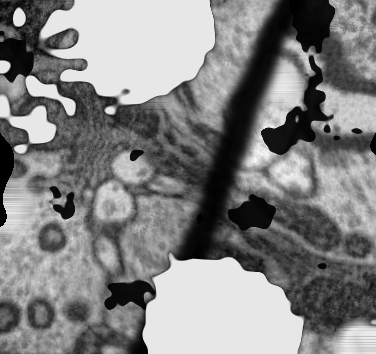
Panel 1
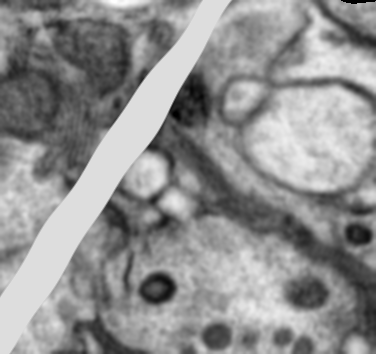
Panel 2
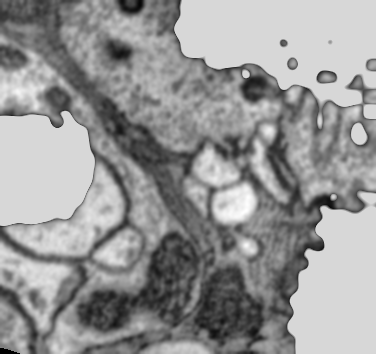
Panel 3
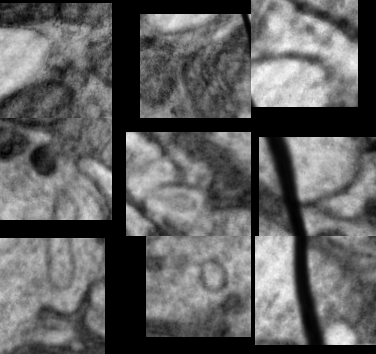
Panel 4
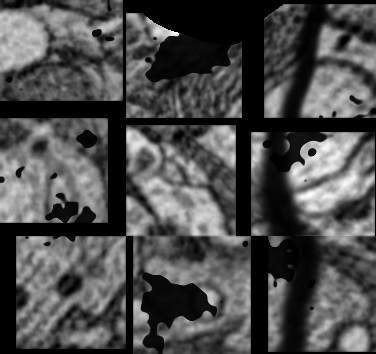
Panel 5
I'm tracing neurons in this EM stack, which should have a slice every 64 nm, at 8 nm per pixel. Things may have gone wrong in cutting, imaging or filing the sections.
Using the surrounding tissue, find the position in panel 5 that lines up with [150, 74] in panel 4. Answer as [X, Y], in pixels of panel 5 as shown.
[143, 84]

